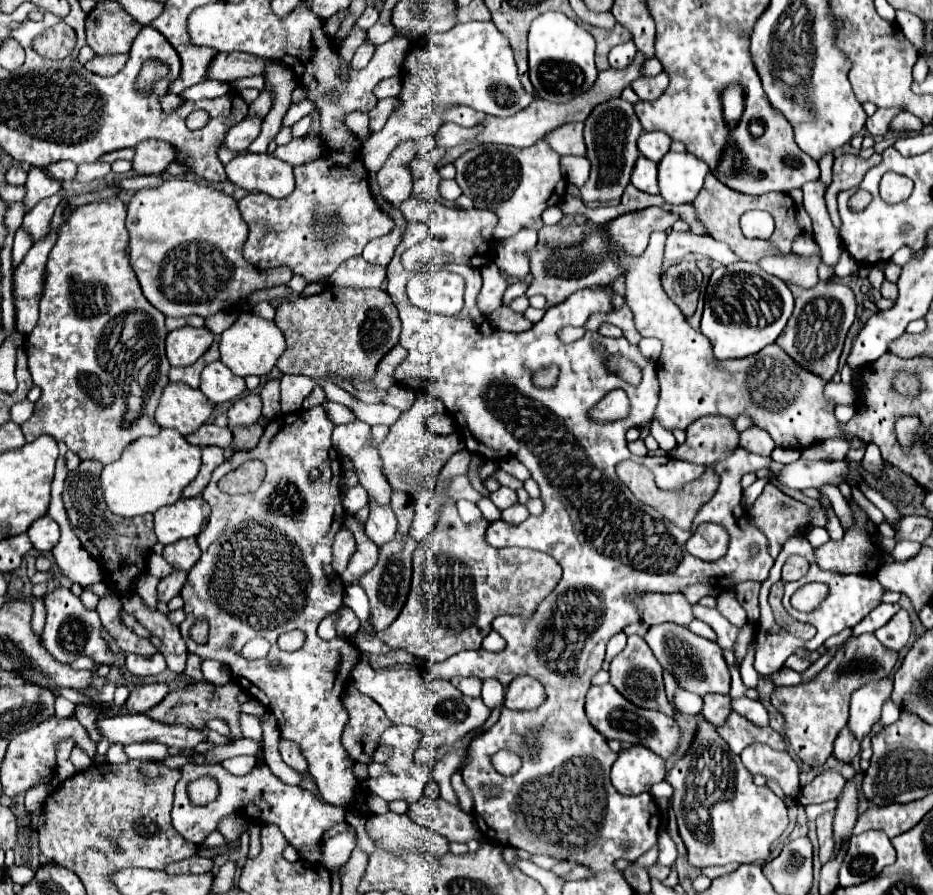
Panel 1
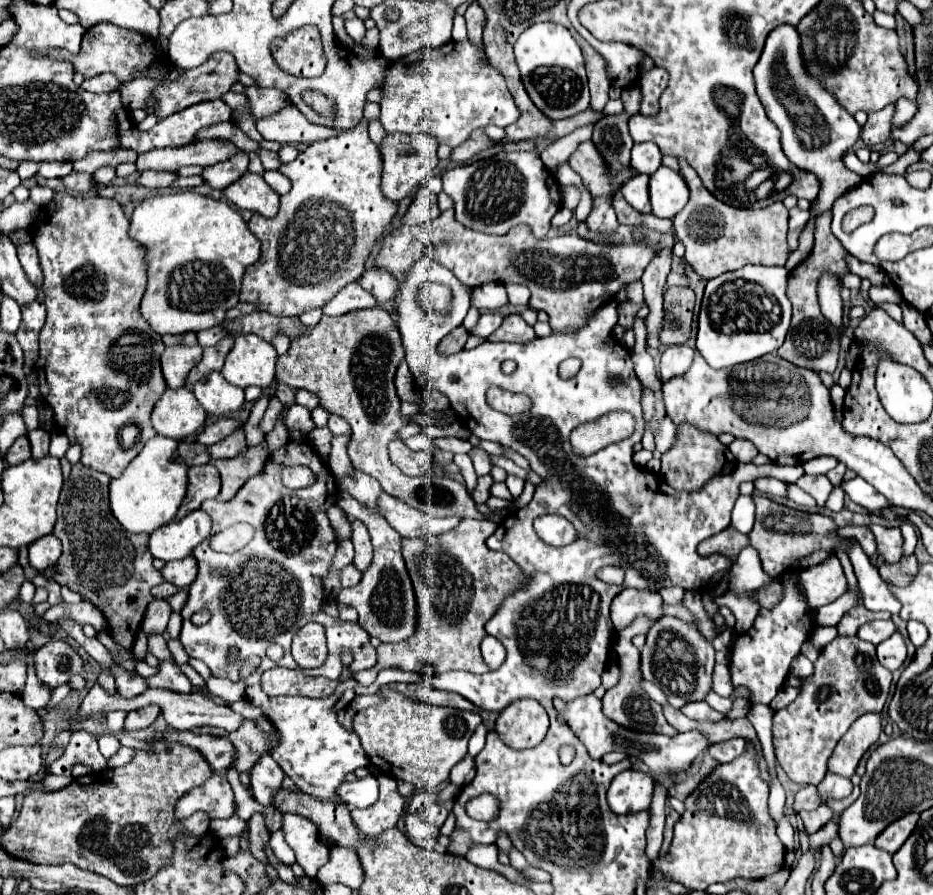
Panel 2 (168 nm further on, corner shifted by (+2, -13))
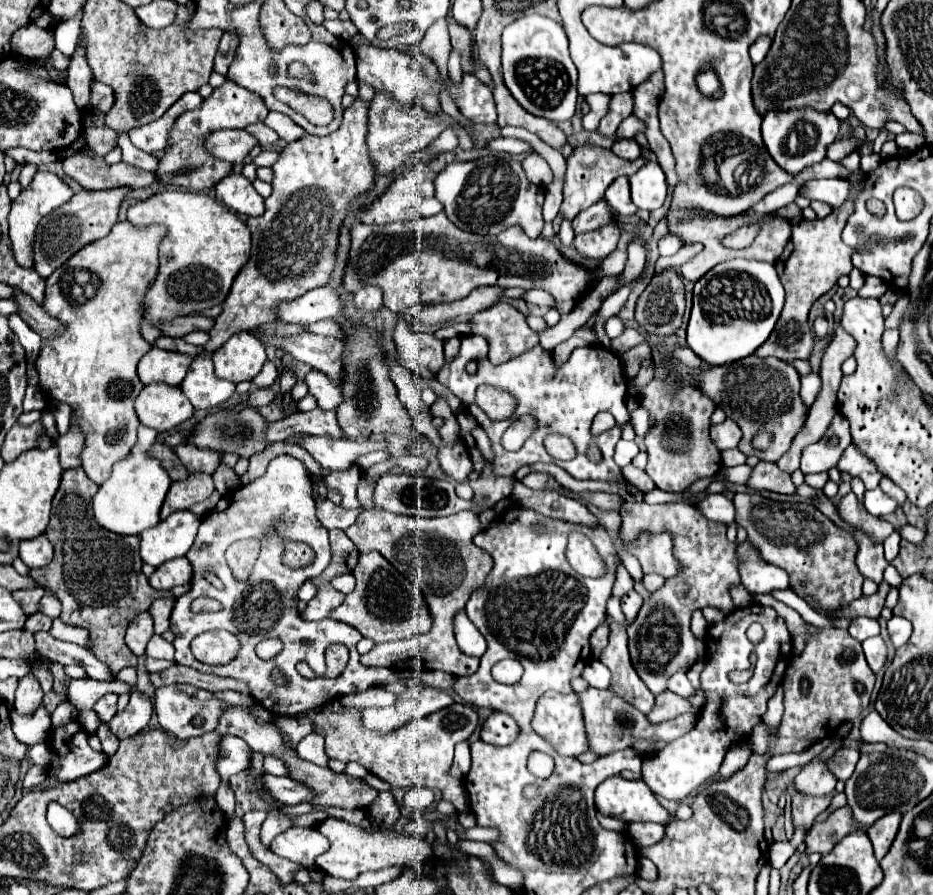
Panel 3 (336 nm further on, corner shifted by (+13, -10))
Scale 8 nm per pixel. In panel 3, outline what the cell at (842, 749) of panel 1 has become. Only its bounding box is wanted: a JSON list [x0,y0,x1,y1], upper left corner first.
[790,788,832,828]

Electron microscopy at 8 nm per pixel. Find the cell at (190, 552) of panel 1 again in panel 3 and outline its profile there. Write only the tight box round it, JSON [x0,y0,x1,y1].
[150,558,192,590]

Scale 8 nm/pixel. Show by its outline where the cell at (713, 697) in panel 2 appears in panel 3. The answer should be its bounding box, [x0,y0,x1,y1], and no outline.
[668,672,694,696]

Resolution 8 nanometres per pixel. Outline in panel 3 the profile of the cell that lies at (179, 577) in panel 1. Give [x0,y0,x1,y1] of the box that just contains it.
[126,612,154,658]

